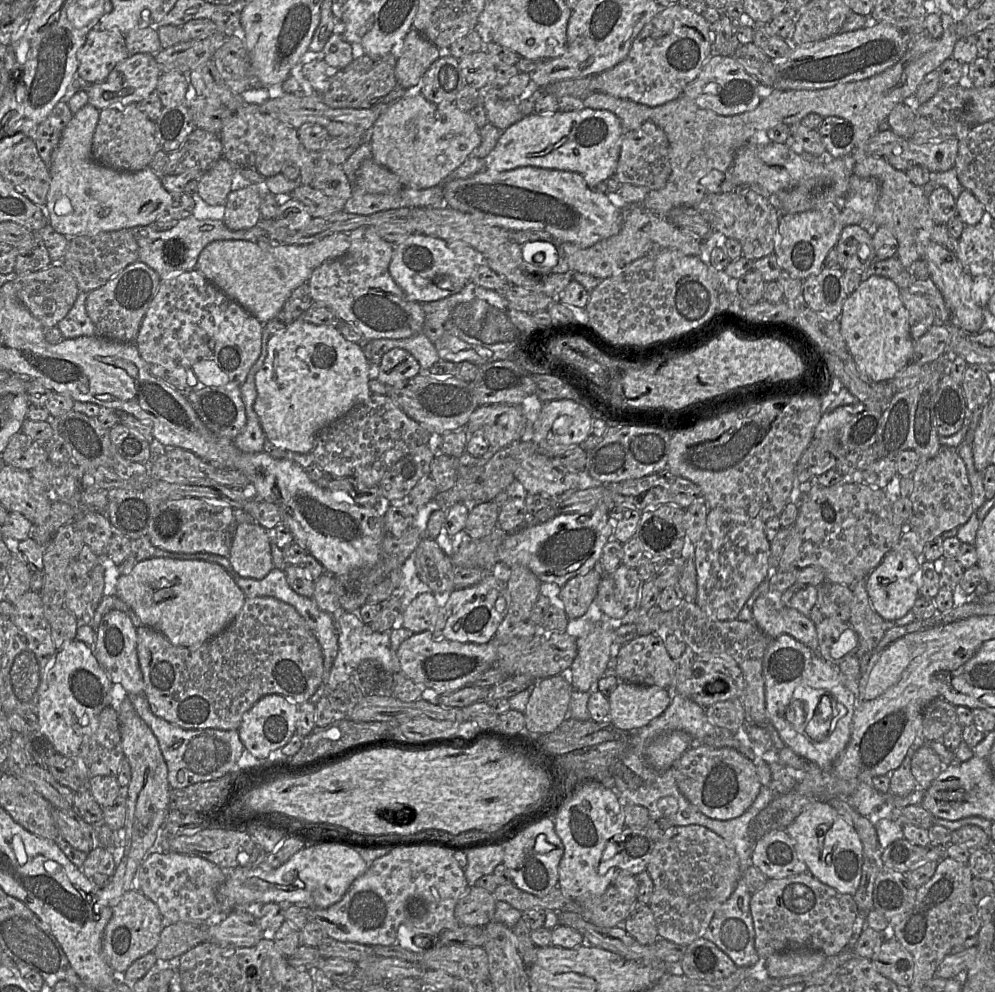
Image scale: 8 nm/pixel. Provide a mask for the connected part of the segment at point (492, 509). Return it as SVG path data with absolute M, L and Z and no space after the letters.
M488 501L470 506L464 532L472 540L489 535L497 526L499 504L495 501Z

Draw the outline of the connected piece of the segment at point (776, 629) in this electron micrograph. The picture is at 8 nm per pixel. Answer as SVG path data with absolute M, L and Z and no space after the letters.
M770 588L767 595L758 597L752 608L753 622L769 639L788 634L818 652L816 625L798 610L782 607L778 596Z

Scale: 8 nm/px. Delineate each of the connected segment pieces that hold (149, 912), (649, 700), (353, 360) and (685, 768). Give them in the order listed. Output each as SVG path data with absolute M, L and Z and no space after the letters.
M137 889L128 890L114 908L102 938L106 962L117 974L123 974L138 958L153 952L160 940L163 916L157 905Z
M620 681L608 699L608 722L619 731L636 732L666 710L672 699L672 691Z
M297 319L273 334L267 345L267 357L255 375L257 396L254 410L265 438L288 452L312 452L318 433L371 396L370 362L361 344L348 341L334 326L320 326Z
M693 740L693 746L691 746L681 756L681 758L677 761L677 763L673 767L675 767L675 778L678 788L681 791L681 793L686 797L686 799L695 807L697 807L706 816L718 820L729 820L742 815L752 805L762 787L762 784L759 781L757 775L755 763L746 756L744 756L743 754L741 754L740 752L738 752L737 750L735 750L734 748L730 747L712 747L705 744L695 744L695 741Z

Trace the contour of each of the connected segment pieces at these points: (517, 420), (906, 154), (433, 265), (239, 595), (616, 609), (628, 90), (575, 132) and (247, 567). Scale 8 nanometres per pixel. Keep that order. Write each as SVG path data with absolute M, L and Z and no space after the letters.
M480 405L471 414L465 430L480 433L494 453L519 440L526 427L525 417L518 405Z
M959 138L940 139L925 144L904 140L884 158L898 171L907 172L912 167L921 165L931 172L945 172L955 167L958 147Z
M415 233L395 245L389 272L407 299L424 305L460 292L471 282L472 274L480 264L485 264L484 256L465 243Z
M148 558L137 562L128 575L121 576L116 594L132 609L142 626L152 628L176 647L196 648L222 633L242 610L246 596L231 574L217 563L203 560Z
M621 564L615 571L602 574L597 601L611 621L619 621L639 605L642 581L634 568Z
M680 4L661 8L634 39L628 55L614 67L593 76L591 92L604 92L644 105L659 106L680 97L712 54L710 30L702 14Z
M584 107L581 110L558 110L550 114L533 112L502 130L496 146L486 158L485 170L504 172L527 166L558 169L576 172L584 178L589 187L594 187L615 173L623 134L619 118L608 110Z
M258 523L237 524L228 559L242 578L265 578L274 568L271 533Z

